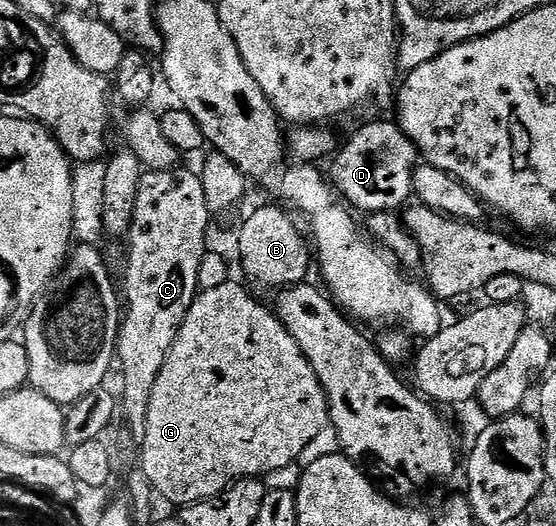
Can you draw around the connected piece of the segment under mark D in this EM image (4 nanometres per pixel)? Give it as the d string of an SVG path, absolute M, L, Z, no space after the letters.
M396 121L369 122L366 126L359 127L346 142L344 139L340 143L339 149L332 155L332 162L332 189L340 197L342 194L357 210L366 210L369 214L381 216L386 212L400 211L413 198L413 177L415 176L415 168L419 164L419 155L417 146L401 131L401 127L397 125Z

